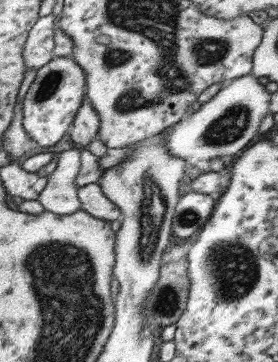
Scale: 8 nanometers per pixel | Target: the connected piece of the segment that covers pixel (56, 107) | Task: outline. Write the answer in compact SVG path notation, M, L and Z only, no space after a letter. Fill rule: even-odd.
M54 57L50 63L38 68L36 77L32 83L26 97L22 101L22 123L29 135L29 139L34 141L35 145L40 147L52 147L66 135L72 125L75 115L78 113L81 103L85 99L84 86L86 85L86 76L78 63L68 57Z

